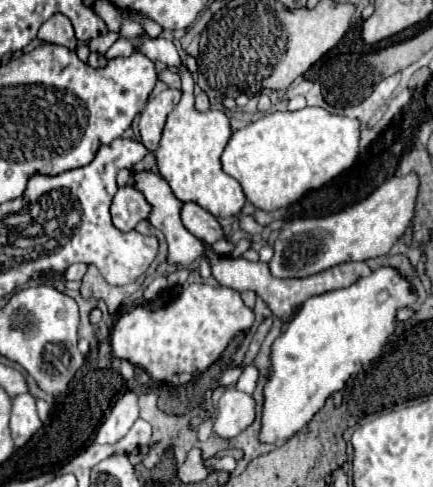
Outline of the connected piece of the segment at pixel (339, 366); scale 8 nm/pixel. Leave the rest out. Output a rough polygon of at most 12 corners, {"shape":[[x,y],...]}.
{"shape":[[381,266],[311,296],[273,342],[263,442],[379,357],[411,282]]}

